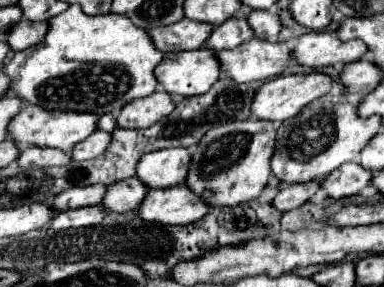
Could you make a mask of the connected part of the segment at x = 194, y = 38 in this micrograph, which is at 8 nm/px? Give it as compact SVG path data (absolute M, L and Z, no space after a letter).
M181 19L169 27L157 27L149 31L153 43L157 43L157 47L165 53L199 49L205 45L205 39L209 39L211 33L213 27L209 27L209 23L197 23L193 19Z

